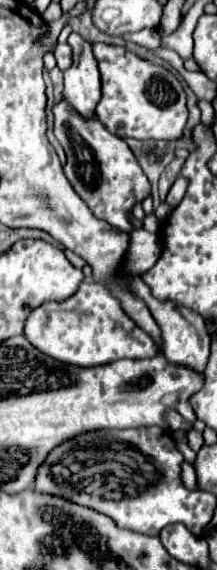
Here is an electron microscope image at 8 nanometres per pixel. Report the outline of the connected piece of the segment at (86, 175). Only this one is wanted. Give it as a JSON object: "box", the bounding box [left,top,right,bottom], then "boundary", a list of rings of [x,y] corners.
{"box":[52,100,150,226],"boundary":[[[66,100],[54,104],[52,112],[54,136],[66,152],[64,174],[72,188],[96,218],[112,226],[130,226],[130,222],[126,224],[126,212],[130,212],[136,202],[142,202],[150,194],[150,182],[128,144],[110,134],[98,116],[82,118]]]}

